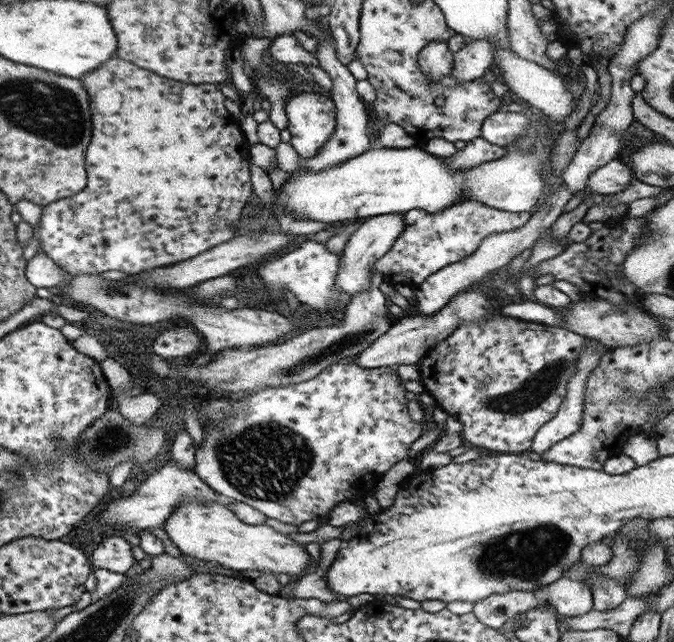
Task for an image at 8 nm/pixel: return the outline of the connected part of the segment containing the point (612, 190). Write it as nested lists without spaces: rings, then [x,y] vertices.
[[[615,158],[595,168],[587,176],[585,187],[593,193],[617,194],[623,188],[627,188],[631,182],[636,182],[633,171],[623,158]]]

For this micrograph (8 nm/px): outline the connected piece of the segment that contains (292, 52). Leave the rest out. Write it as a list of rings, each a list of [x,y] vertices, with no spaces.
[[[293,34],[276,36],[268,45],[269,56],[284,64],[299,64],[304,66],[319,66],[315,55],[309,54],[295,39]]]

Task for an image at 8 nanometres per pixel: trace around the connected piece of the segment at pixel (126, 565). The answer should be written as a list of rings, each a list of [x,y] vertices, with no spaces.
[[[110,536],[91,552],[91,567],[114,573],[132,572],[142,564],[132,556],[129,543],[119,536]]]

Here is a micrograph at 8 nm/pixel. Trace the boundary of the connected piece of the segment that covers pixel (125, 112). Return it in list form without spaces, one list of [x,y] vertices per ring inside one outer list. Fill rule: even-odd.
[[[109,57],[99,67],[80,76],[81,84],[89,98],[89,114],[91,114],[91,142],[85,150],[86,186],[71,197],[55,200],[41,207],[38,240],[47,254],[57,266],[69,273],[99,273],[107,270],[119,270],[127,275],[138,274],[149,268],[157,268],[183,260],[189,260],[209,248],[217,246],[235,237],[235,224],[239,220],[244,203],[252,194],[249,182],[250,145],[245,142],[240,123],[233,120],[223,105],[224,96],[219,86],[211,83],[185,84],[171,80],[121,60]]]

